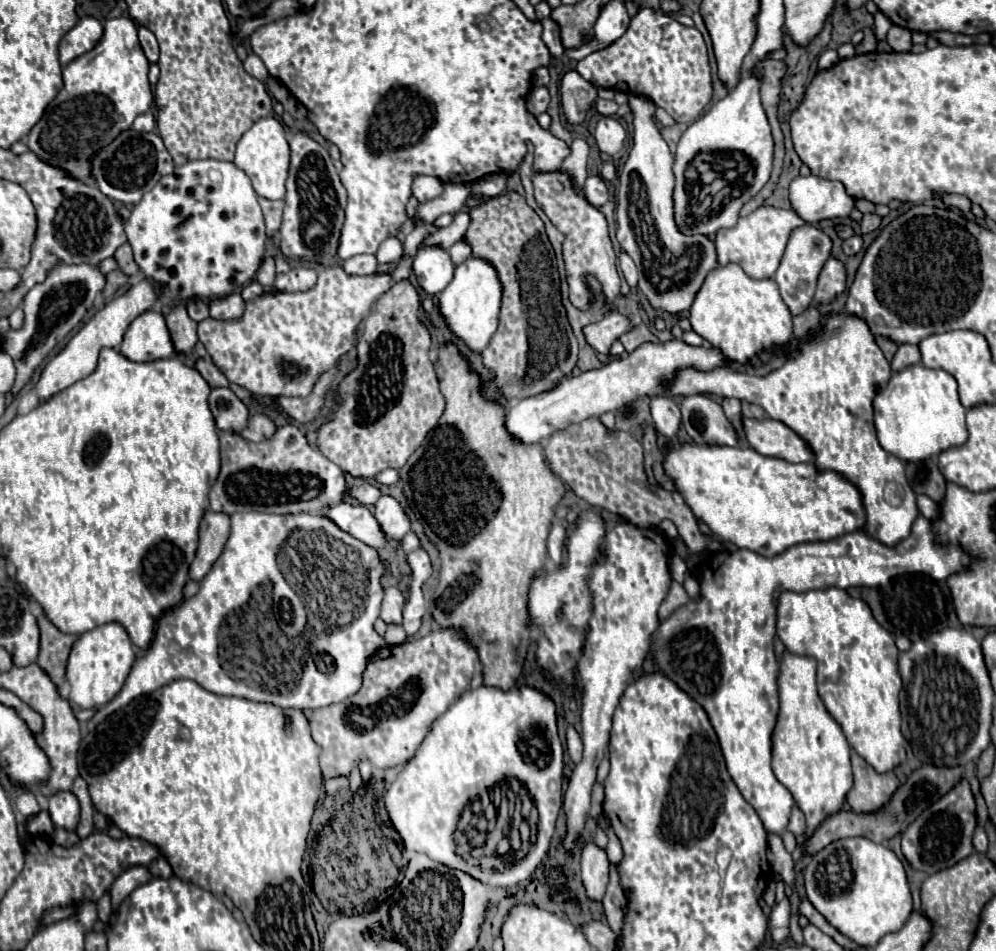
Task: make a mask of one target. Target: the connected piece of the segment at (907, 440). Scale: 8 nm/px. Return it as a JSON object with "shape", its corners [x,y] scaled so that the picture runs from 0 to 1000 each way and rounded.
{"shape":[[[921,382],[897,392],[891,407],[883,409],[877,428],[885,470],[905,485],[925,485],[953,470],[963,470],[971,462],[969,428],[961,417],[961,401],[947,388],[931,388]]]}

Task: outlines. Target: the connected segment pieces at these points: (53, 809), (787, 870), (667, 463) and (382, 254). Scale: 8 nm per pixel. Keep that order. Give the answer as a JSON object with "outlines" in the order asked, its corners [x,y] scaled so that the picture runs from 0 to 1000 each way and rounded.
{"outlines":[[[[59,832],[49,838],[47,853],[51,863],[57,870],[63,870],[67,874],[75,874],[79,865],[79,842],[71,832]]],[[[778,876],[772,878],[772,884],[770,884],[770,903],[772,903],[776,916],[782,918],[786,922],[786,926],[796,933],[798,931],[796,905],[794,905],[794,899],[786,891],[784,878],[778,878]]],[[[684,466],[672,468],[666,474],[666,495],[676,506],[678,514],[688,525],[700,546],[712,552],[722,569],[738,571],[764,586],[778,586],[790,575],[810,569],[832,569],[868,552],[864,521],[856,508],[836,495],[822,497],[816,487],[792,487],[780,481],[766,481],[754,470],[722,470]]],[[[389,249],[389,251],[381,258],[377,270],[379,270],[381,277],[397,277],[397,274],[403,270],[403,266],[405,266],[405,260],[403,260],[403,256],[399,253],[399,249]]]]}

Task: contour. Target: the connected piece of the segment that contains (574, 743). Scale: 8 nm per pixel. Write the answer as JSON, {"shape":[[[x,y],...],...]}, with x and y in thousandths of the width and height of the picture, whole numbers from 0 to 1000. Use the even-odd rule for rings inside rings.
{"shape":[[[575,762],[569,764],[569,792],[571,792],[571,796],[575,798],[575,802],[581,802],[581,800],[583,800],[585,783],[583,783],[583,775],[581,775],[581,771],[577,769]]]}

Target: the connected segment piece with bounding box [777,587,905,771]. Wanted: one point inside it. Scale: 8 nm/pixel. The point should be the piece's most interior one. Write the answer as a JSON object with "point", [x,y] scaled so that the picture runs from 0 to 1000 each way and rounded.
{"point":[860,714]}

